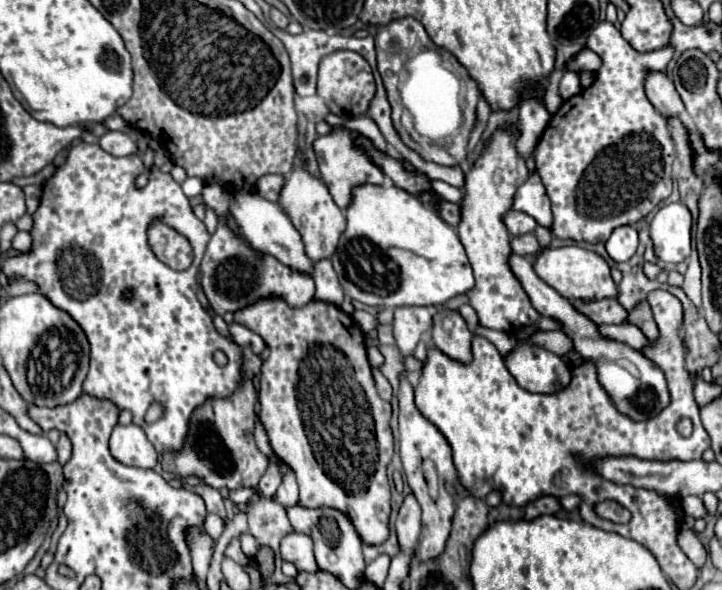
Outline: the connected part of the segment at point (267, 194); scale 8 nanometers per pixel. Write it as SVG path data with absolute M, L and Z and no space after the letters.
M263 175L257 181L257 193L267 201L277 201L281 185L283 185L283 175Z

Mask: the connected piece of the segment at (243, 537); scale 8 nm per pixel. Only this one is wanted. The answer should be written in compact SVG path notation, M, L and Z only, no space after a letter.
M241 533L239 535L239 541L241 541L241 549L243 549L243 553L247 555L247 557L255 557L255 553L259 551L259 545L257 545L257 541L255 541L255 537L251 537L251 533Z

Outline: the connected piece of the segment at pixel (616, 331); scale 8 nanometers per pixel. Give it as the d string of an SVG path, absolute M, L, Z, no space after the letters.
M625 323L625 325L601 325L599 327L601 333L609 339L615 339L615 341L621 341L621 343L627 343L635 349L645 349L649 343L649 339L643 335L643 331L631 323Z

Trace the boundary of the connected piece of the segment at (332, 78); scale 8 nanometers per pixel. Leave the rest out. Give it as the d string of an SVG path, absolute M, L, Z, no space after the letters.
M335 51L323 57L317 75L317 95L325 101L327 109L339 117L355 119L367 115L367 109L375 97L375 79L369 63L355 51Z

